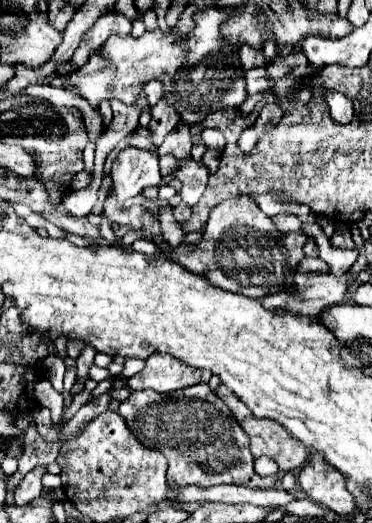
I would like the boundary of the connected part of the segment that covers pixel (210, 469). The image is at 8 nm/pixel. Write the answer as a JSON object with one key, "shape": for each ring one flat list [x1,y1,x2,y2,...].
{"shape":[[198,383,172,395,160,395,156,391,138,391,138,407,130,401,122,401,118,413,126,419,132,433,150,449,158,449,168,459,168,483,172,487,198,485,214,487,222,483,234,483,244,487,268,489,278,481,276,475,260,477,254,471,254,457,248,447,248,435,236,423,226,403,206,385]]}

